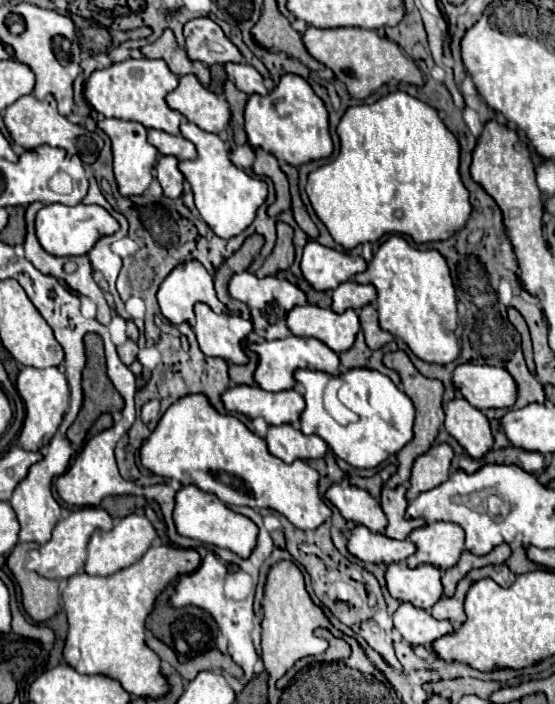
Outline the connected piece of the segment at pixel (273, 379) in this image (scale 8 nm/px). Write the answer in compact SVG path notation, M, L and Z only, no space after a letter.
M288 336L282 340L264 340L250 346L258 354L258 366L254 370L254 380L260 388L268 392L288 390L294 388L294 370L306 368L306 370L322 370L328 374L338 376L340 374L340 360L338 356L320 340L316 338L300 338L300 336Z

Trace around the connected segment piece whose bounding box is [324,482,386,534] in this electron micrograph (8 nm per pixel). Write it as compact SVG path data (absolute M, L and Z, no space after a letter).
M338 482L338 484L332 484L324 496L342 512L346 520L362 524L372 532L380 532L380 534L384 532L386 514L366 490L346 482Z

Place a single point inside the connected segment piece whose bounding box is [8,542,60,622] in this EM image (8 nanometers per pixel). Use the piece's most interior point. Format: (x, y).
(40, 597)

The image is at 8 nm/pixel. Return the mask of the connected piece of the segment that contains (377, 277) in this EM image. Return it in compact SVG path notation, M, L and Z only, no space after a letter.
M392 234L378 248L366 272L358 274L354 280L376 286L380 328L404 340L420 360L448 364L458 358L460 346L454 336L458 322L454 284L450 278L450 268L438 250L418 250L400 234Z

